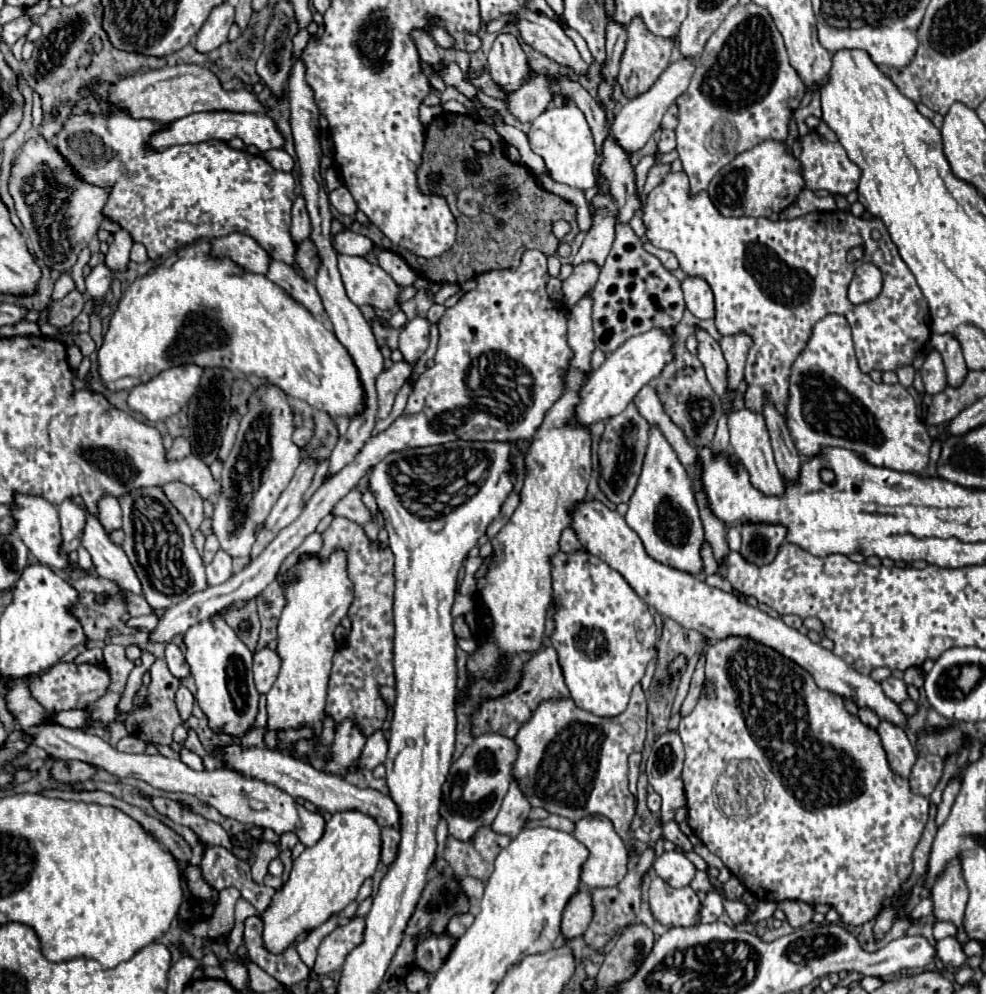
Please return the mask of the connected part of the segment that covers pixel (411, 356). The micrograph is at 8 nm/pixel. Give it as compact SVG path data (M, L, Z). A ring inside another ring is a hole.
M415 317L407 321L399 335L399 351L409 365L415 365L429 345L429 321Z

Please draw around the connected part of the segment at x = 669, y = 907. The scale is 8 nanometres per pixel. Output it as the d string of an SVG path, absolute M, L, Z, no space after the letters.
M653 875L649 887L649 905L653 917L667 927L689 927L699 923L699 897L691 887L675 889Z

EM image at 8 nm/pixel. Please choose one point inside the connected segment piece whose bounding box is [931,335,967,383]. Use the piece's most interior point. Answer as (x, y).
(949, 348)

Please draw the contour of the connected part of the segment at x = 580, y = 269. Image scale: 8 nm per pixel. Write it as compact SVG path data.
M581 263L577 267L573 267L573 273L567 281L563 281L563 305L567 309L571 309L579 299L583 299L583 295L589 295L597 283L599 277L599 267L597 263Z

